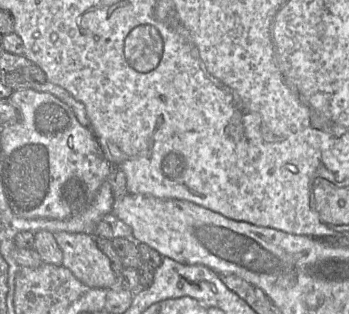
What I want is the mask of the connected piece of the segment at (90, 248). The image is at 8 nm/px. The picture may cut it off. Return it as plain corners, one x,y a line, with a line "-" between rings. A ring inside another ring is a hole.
59,231
53,233
63,253
62,265
91,288
116,287
109,258
98,249
94,235

